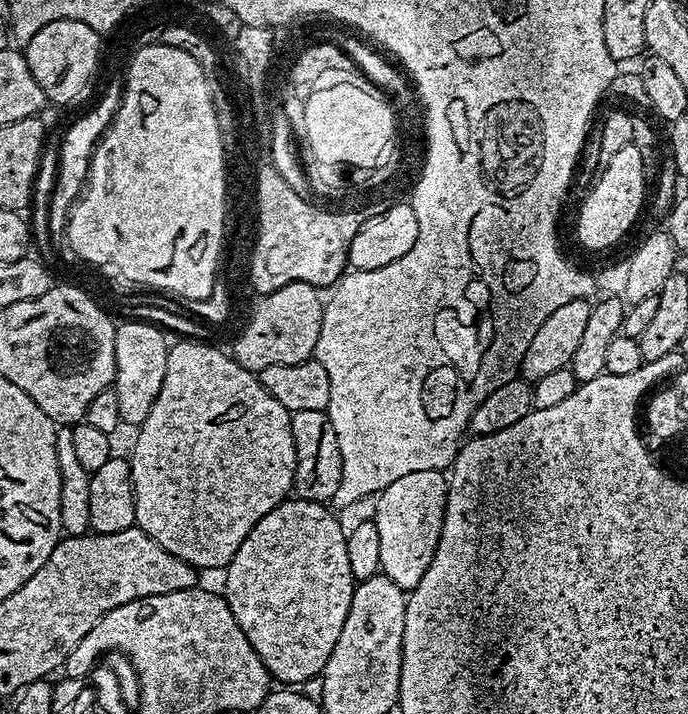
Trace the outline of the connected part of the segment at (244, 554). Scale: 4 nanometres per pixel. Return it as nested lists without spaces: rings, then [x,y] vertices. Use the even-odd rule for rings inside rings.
[[[299,498],[285,500],[277,508],[270,510],[270,514],[266,514],[266,518],[262,518],[262,522],[258,522],[258,526],[254,526],[254,530],[250,530],[250,534],[246,534],[246,542],[242,542],[242,546],[238,546],[238,554],[234,554],[234,558],[228,563],[226,569],[228,577],[224,580],[222,595],[228,601],[242,634],[246,634],[246,638],[250,642],[250,646],[254,646],[258,658],[262,658],[269,677],[273,681],[281,680],[279,683],[284,686],[304,686],[300,684],[306,683],[307,680],[314,679],[313,681],[315,681],[323,673],[326,662],[330,662],[330,653],[334,651],[334,645],[338,643],[338,634],[342,634],[342,622],[346,622],[346,614],[350,614],[354,581],[350,570],[350,558],[346,554],[346,528],[345,525],[342,526],[336,521],[335,514],[337,515],[331,507],[313,500]]]

